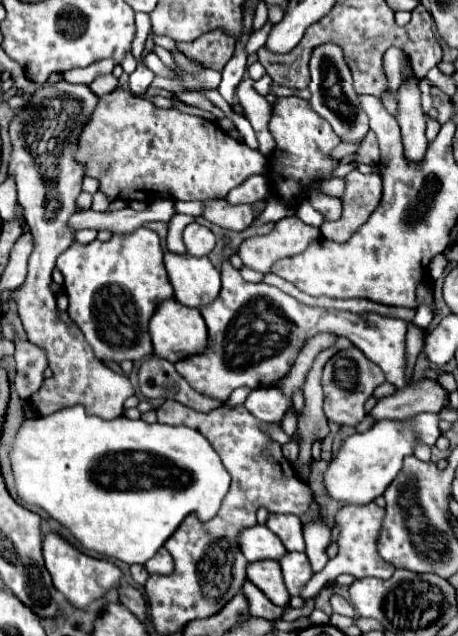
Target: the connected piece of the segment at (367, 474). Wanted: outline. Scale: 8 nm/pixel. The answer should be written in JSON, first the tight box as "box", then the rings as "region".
{"box":[323,414,441,506],"region":[[[417,414],[415,418],[409,418],[403,422],[379,420],[367,432],[363,434],[355,432],[347,436],[323,474],[327,496],[343,504],[357,504],[357,506],[363,506],[383,496],[387,486],[395,480],[397,472],[401,470],[403,458],[413,454],[415,444],[423,442],[427,446],[433,446],[435,440],[441,436],[441,430],[437,424],[439,424],[439,416]]]}

